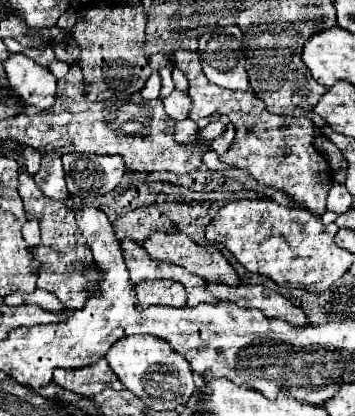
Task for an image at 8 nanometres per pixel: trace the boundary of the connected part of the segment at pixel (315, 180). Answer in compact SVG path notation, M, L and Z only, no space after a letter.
M176 50L174 66L182 70L182 74L190 82L188 96L192 98L192 110L190 110L192 120L206 118L214 112L232 118L236 135L232 146L222 156L224 162L244 168L258 182L290 194L298 202L298 206L308 208L314 214L322 214L326 210L326 192L332 180L332 168L312 144L314 124L308 116L286 118L280 114L270 114L264 102L254 92L250 90L238 92L238 90L226 90L222 86L214 86L202 72L198 52Z

